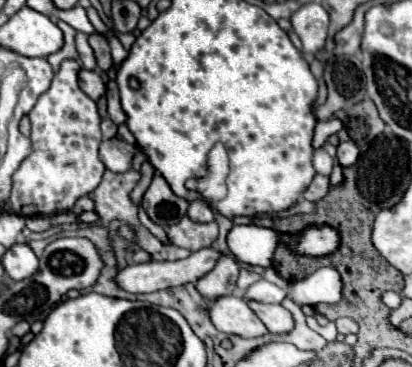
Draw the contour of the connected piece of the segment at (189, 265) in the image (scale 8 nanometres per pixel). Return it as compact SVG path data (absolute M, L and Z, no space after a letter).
M202 248L198 252L192 252L186 260L178 262L128 264L116 276L116 282L128 292L156 292L186 282L196 282L216 266L220 256L222 252L214 248Z

